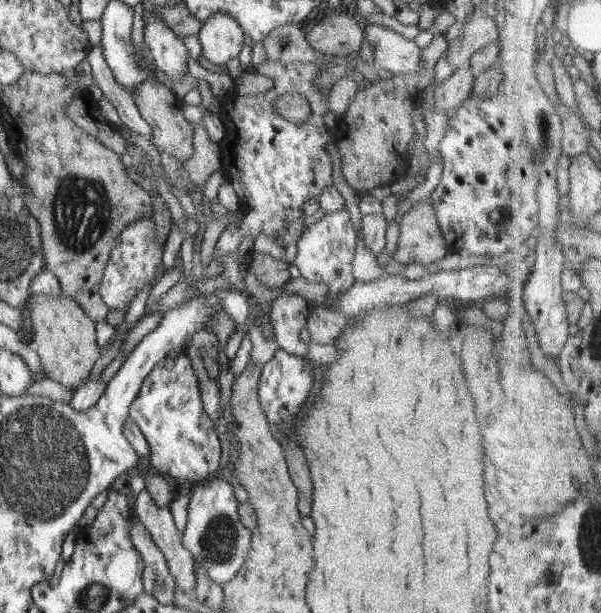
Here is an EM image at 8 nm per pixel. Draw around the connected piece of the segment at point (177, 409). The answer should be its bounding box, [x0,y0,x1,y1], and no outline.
[128,353,220,484]

